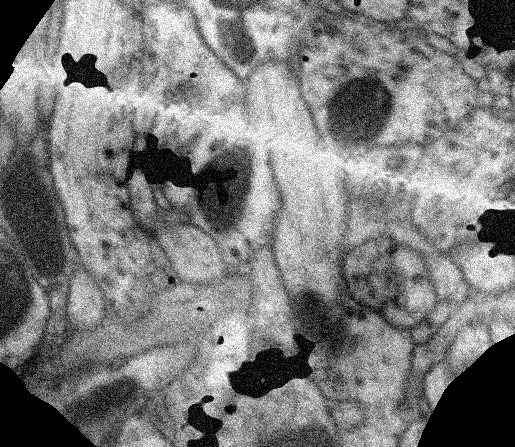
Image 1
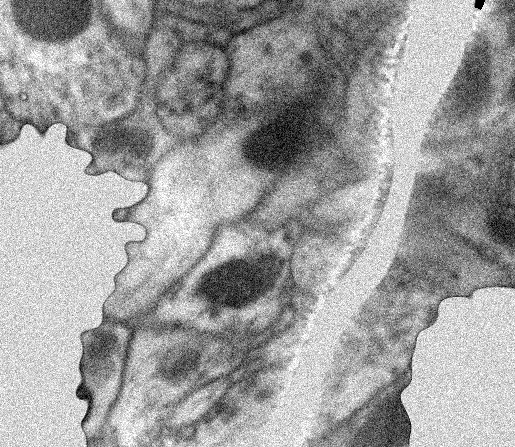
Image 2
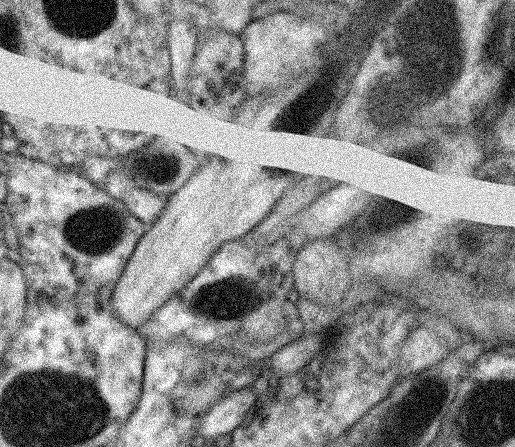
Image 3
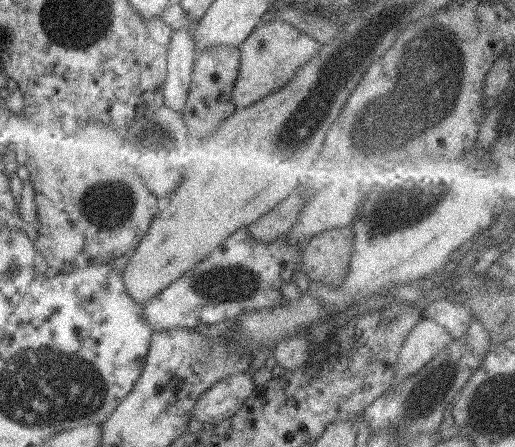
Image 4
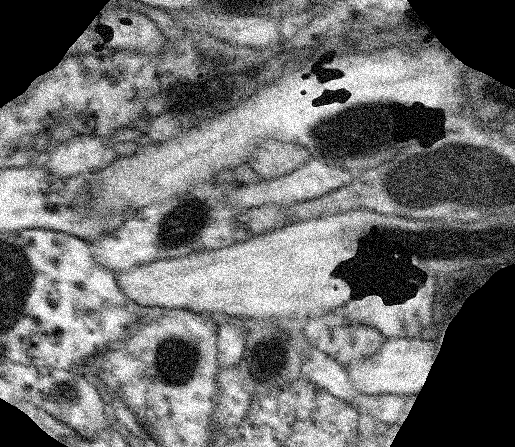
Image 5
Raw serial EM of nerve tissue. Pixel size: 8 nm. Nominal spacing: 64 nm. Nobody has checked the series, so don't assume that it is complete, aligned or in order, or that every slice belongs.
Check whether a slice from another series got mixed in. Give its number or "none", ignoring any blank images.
none

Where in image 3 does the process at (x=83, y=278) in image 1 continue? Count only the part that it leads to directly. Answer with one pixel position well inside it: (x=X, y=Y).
(x=424, y=348)

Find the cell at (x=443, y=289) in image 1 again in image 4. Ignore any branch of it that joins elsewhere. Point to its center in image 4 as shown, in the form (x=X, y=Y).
(x=180, y=60)

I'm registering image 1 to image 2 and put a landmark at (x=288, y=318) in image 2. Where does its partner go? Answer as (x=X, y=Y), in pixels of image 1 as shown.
(x=161, y=203)

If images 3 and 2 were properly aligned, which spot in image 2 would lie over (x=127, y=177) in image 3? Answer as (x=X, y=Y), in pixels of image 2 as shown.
(x=109, y=150)

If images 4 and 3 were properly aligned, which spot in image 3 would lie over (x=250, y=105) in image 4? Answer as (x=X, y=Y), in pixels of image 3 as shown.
(x=256, y=93)

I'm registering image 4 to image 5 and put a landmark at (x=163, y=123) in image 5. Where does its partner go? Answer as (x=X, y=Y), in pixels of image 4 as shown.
(x=290, y=362)

